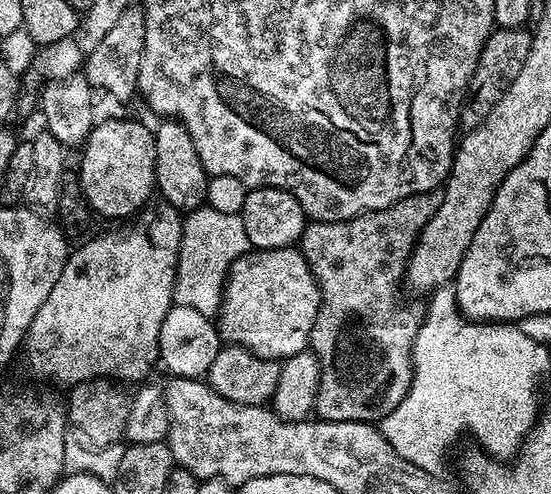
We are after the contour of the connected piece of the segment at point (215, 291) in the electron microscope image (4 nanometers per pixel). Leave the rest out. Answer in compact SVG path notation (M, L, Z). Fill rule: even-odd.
M202 205L193 208L182 222L178 245L178 267L174 272L174 303L213 316L222 299L222 288L230 264L251 250L241 214L222 213Z

